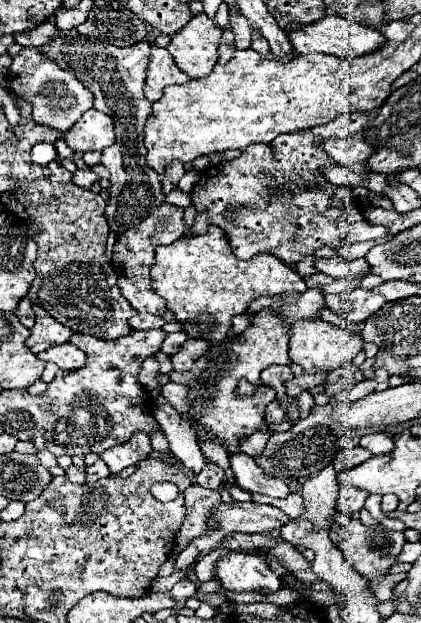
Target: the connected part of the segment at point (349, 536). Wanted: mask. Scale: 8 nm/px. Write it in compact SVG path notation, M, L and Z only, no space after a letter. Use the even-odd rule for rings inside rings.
M349 520L347 526L343 526L337 532L337 546L343 552L345 560L369 582L383 578L387 574L387 570L397 562L397 556L401 552L405 544L405 536L403 532L391 532L385 530L381 524L379 526L363 526L359 520Z

